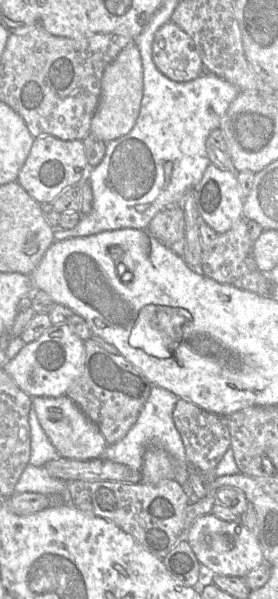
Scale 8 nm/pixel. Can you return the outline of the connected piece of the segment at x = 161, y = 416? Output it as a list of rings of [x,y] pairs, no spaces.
[[[152,386],[149,397],[141,409],[135,424],[123,439],[117,443],[107,445],[100,458],[124,464],[140,471],[146,447],[155,446],[161,448],[170,455],[173,461],[174,480],[183,487],[187,496],[197,498],[189,484],[189,472],[192,467],[187,462],[183,441],[172,417],[178,399],[179,397],[174,393],[158,386]]]

